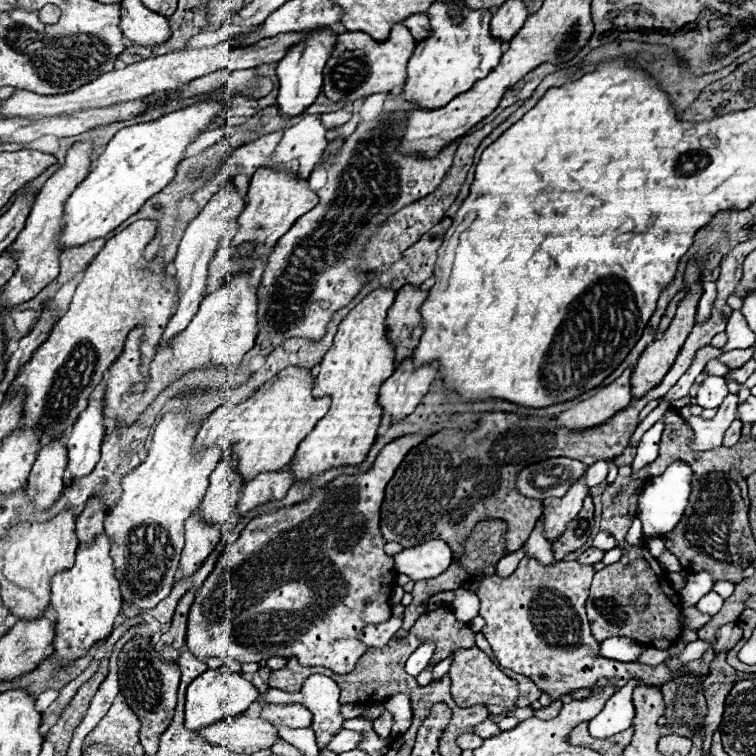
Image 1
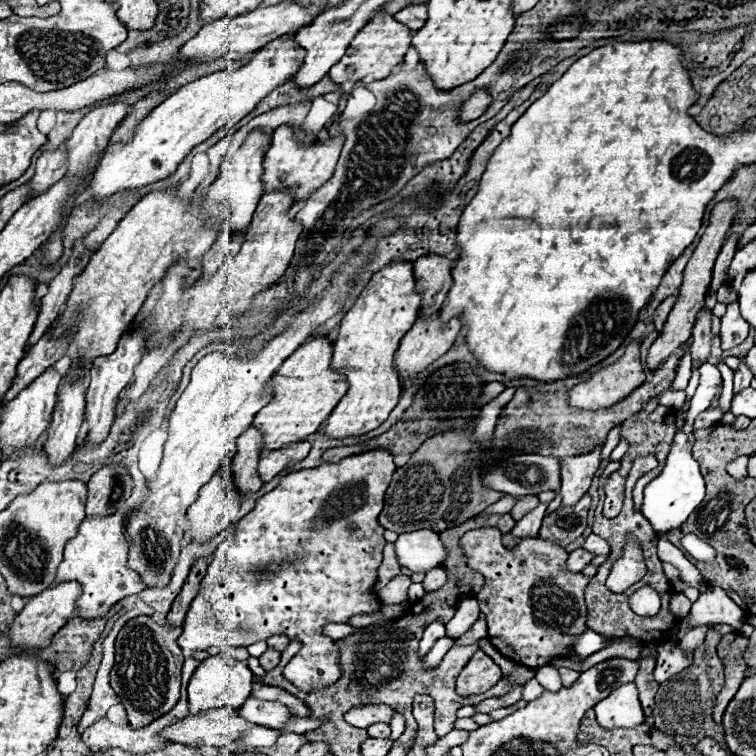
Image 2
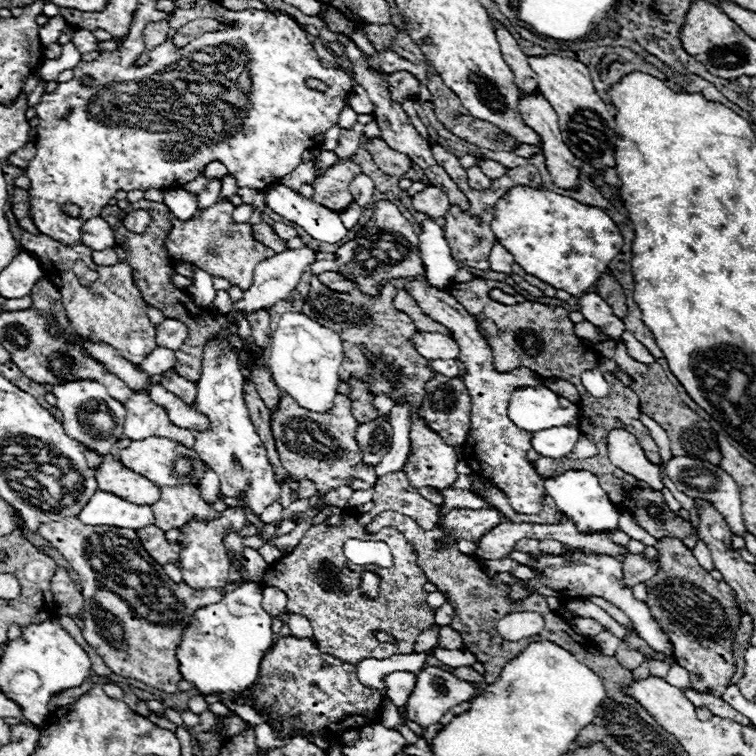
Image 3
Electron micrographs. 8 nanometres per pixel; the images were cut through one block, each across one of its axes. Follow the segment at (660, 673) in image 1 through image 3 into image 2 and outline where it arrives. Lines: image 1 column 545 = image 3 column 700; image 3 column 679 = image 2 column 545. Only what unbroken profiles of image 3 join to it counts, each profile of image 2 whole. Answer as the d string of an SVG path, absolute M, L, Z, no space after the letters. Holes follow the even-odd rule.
M498 528L470 530L460 538L466 564L476 572L490 572L488 584L476 594L488 622L488 640L516 664L530 668L550 664L572 648L572 636L586 628L584 588L590 576L566 570L568 552L542 538L524 538L514 550L504 548Z

